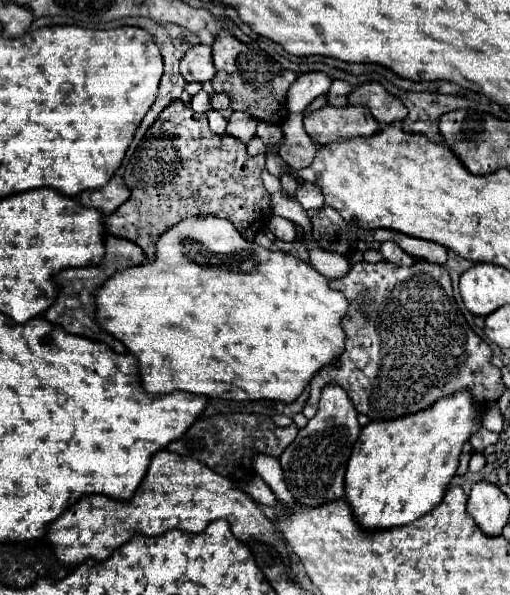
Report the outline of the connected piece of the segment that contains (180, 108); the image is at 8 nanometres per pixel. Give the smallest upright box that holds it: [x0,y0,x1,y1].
[105,101,271,261]

